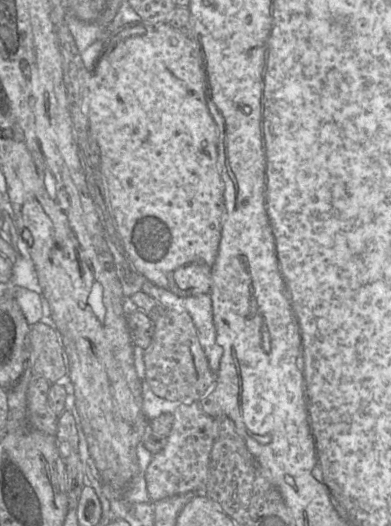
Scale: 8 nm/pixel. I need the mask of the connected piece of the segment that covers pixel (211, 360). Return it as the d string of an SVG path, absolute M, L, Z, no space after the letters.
M149 280L143 283L141 291L164 307L175 309L178 312L186 311L190 315L210 369L216 374L220 368L223 350L217 342L210 294L178 296Z

